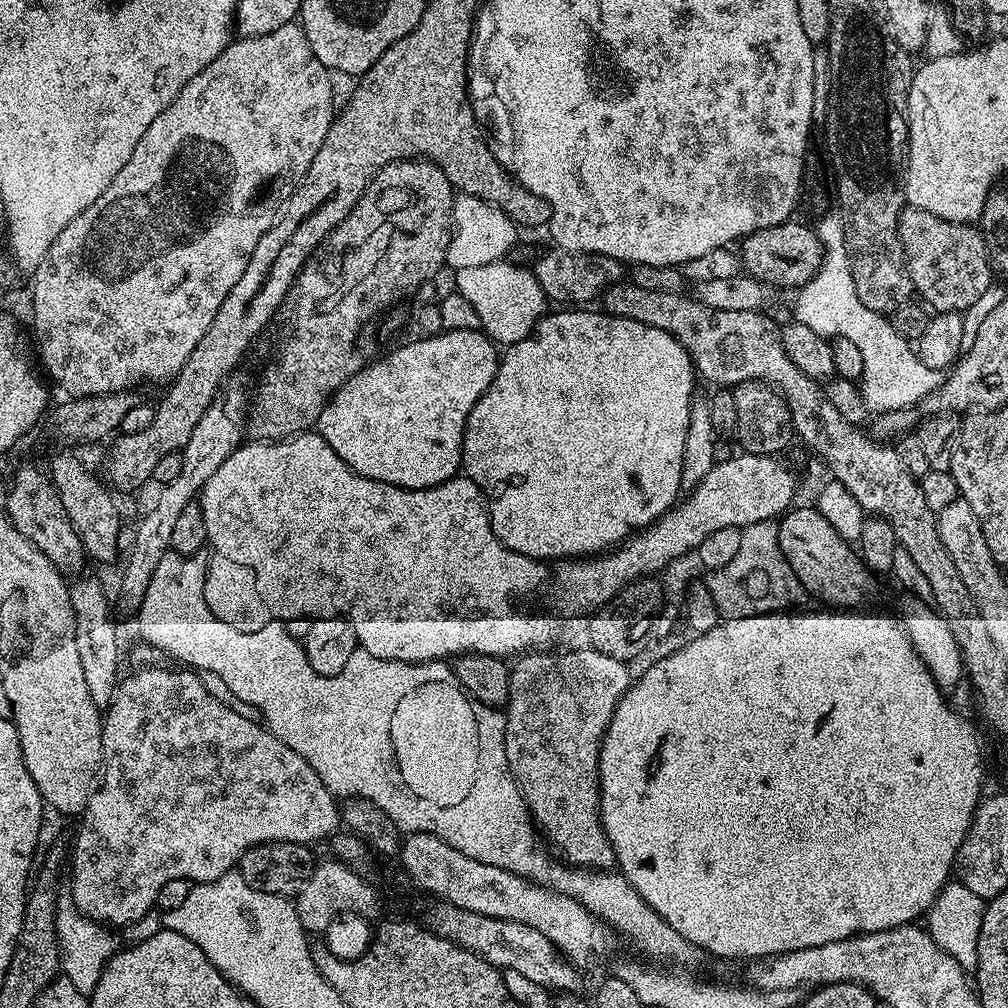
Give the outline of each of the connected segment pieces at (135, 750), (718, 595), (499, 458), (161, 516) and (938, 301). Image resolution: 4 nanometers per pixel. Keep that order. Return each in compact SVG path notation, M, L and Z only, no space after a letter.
M140 666L137 672L132 672L123 677L116 686L116 695L112 697L112 703L108 705L102 716L102 750L104 751L104 763L102 765L102 779L99 781L98 787L92 793L92 797L88 800L88 805L84 807L82 815L79 817L80 829L76 832L76 845L70 848L70 872L72 868L72 891L70 897L81 915L91 920L99 922L105 926L123 926L132 924L138 918L142 918L147 912L153 911L156 899L158 898L158 890L162 890L162 886L166 886L166 882L174 882L175 880L187 880L196 884L209 884L218 878L222 878L222 874L233 871L239 865L240 855L247 848L252 848L255 844L264 844L268 840L277 840L278 842L294 842L295 844L315 845L315 840L327 841L341 827L340 808L338 807L337 797L332 795L332 791L322 782L322 778L318 778L318 774L314 774L314 770L310 766L310 762L306 762L306 758L299 756L294 750L290 750L290 746L286 746L286 742L282 742L269 732L264 724L255 724L250 722L250 718L242 718L242 714L234 714L234 710L230 710L230 706L222 706L222 702L218 702L218 698L214 698L214 694L210 694L210 690L206 690L203 679L195 671L189 670L184 666L172 666L176 668L156 668L157 666Z
M763 520L743 529L743 534L742 546L734 559L715 569L706 580L721 617L746 618L795 609L795 604L806 600L806 593L780 552L776 524Z
M556 310L537 324L535 334L507 345L508 352L499 357L490 386L474 402L464 427L462 468L484 491L488 502L488 517L494 534L512 552L526 554L541 562L568 562L573 558L591 558L621 544L642 528L648 528L659 516L665 516L681 495L682 450L686 447L686 426L690 426L690 406L697 391L698 373L690 354L666 330L654 330L630 318L618 318L597 310Z
M225 387L216 401L208 407L206 414L202 414L198 426L194 426L194 434L190 434L190 442L186 442L182 450L182 470L178 473L178 478L159 489L160 493L157 494L152 509L141 518L140 525L136 528L132 553L120 576L120 592L132 610L139 609L142 598L152 584L154 570L158 570L158 562L162 562L162 558L172 547L170 534L174 530L178 514L182 514L188 503L199 497L214 470L218 470L218 466L222 466L222 462L226 462L226 458L230 458L232 451L239 448L245 439L244 428L246 432L246 413L249 408L249 393L244 393L240 388Z
M906 206L898 218L898 238L902 242L915 295L929 309L967 313L967 308L968 311L975 309L978 298L993 287L991 258L979 227L946 222L926 210Z

